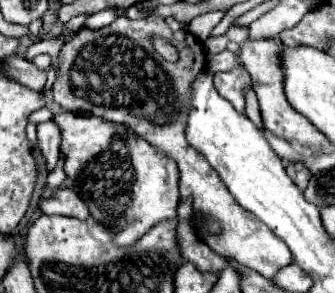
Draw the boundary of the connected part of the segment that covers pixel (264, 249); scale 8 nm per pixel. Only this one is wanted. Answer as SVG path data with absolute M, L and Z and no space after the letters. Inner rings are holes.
M118 17L104 29L80 29L72 41L62 45L58 61L60 71L54 83L54 101L64 111L88 111L106 121L126 125L138 137L152 143L154 149L176 161L180 171L180 199L184 201L190 197L196 215L220 225L218 233L200 235L208 247L262 273L264 277L274 277L282 265L292 263L292 253L284 241L272 235L266 225L260 225L252 213L242 209L230 197L216 171L188 145L184 137L186 113L190 107L190 83L202 73L206 63L204 47L198 37L184 29L172 31L162 17L146 17L138 21ZM154 37L178 43L180 59L170 63L160 57L152 45Z

